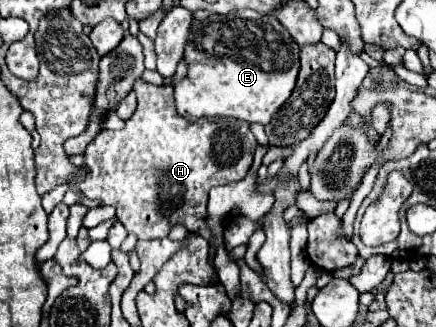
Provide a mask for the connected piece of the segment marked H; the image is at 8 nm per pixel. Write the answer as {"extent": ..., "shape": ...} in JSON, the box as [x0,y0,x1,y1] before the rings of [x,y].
{"extent":[73,80,257,264],"shape":[[[143,80],[135,82],[133,86],[135,94],[137,94],[137,100],[139,100],[139,106],[135,110],[135,114],[125,122],[125,128],[123,130],[117,130],[117,132],[101,132],[85,150],[85,164],[83,164],[83,170],[87,172],[85,180],[81,182],[73,182],[75,188],[79,188],[87,198],[101,198],[103,204],[111,204],[117,208],[117,218],[119,222],[127,228],[127,232],[133,232],[139,240],[151,240],[151,238],[165,238],[171,230],[171,226],[175,224],[183,224],[189,232],[195,232],[199,236],[203,236],[207,242],[209,242],[209,264],[213,264],[213,258],[215,258],[215,252],[217,252],[217,240],[213,242],[213,234],[209,230],[209,226],[205,224],[207,220],[207,194],[213,186],[223,186],[223,184],[229,184],[229,182],[237,182],[237,180],[243,180],[253,164],[253,152],[257,148],[257,140],[255,136],[249,136],[249,138],[243,138],[241,132],[239,132],[239,122],[231,120],[231,118],[225,118],[225,120],[219,120],[219,124],[215,120],[205,120],[205,122],[187,122],[185,118],[179,118],[177,110],[175,110],[175,100],[173,100],[173,86],[153,86],[153,84],[147,84]]]}

